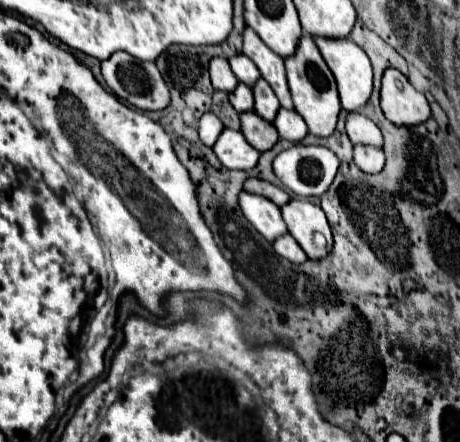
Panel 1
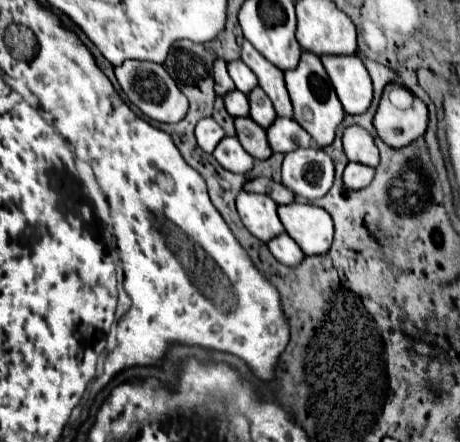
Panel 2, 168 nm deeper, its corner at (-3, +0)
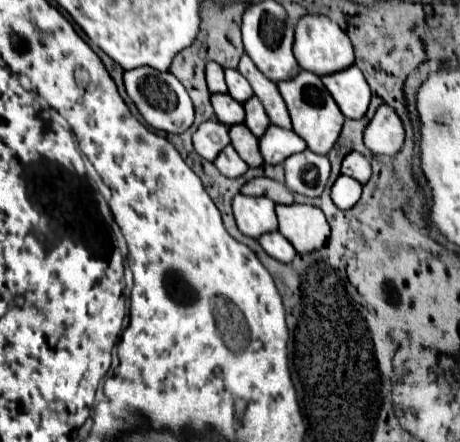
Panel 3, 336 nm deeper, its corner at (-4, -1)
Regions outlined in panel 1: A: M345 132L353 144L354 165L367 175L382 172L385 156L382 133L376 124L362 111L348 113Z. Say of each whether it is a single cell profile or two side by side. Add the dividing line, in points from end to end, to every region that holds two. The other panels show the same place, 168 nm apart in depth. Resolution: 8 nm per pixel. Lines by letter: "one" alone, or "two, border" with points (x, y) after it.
A: two, border (353, 145), (362, 144), (380, 148)

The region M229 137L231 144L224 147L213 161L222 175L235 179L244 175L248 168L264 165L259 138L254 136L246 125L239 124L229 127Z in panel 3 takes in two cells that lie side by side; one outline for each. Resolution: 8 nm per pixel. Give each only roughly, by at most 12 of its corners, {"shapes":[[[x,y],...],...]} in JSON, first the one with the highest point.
{"shapes":[[[246,125],[229,127],[229,137],[249,168],[264,165],[259,138]],[[231,144],[213,162],[229,179],[241,177],[249,168]]]}

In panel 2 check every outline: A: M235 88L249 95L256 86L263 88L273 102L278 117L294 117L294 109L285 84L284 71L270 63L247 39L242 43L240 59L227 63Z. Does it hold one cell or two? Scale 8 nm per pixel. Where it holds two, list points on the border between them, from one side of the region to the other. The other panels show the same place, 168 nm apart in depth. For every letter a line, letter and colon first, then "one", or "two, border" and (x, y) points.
A: two, border (239, 59), (256, 76), (258, 84)

